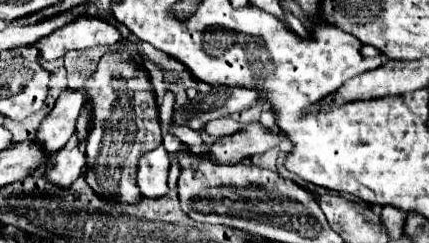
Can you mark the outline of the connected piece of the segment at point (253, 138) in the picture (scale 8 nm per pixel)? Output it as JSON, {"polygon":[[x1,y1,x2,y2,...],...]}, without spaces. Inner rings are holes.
{"polygon":[[248,123,240,133,220,137,210,147,210,155,220,165,236,165,244,157,252,157,256,153,264,153,272,147,276,147,284,139,284,133,272,133,260,123]]}

